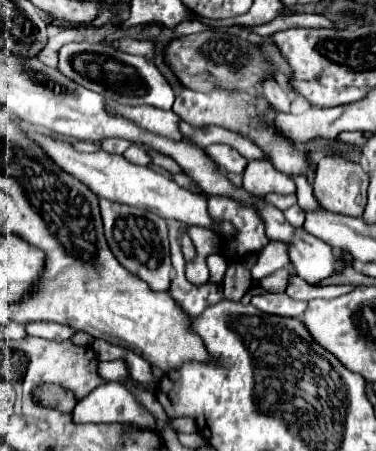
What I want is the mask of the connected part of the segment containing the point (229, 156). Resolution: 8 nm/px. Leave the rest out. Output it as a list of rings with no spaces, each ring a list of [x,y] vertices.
[[[209,145],[205,149],[205,153],[209,153],[209,159],[213,159],[213,163],[217,163],[221,169],[231,171],[231,173],[243,173],[247,159],[243,155],[237,155],[237,151],[233,151],[233,147],[225,147],[225,145]]]

